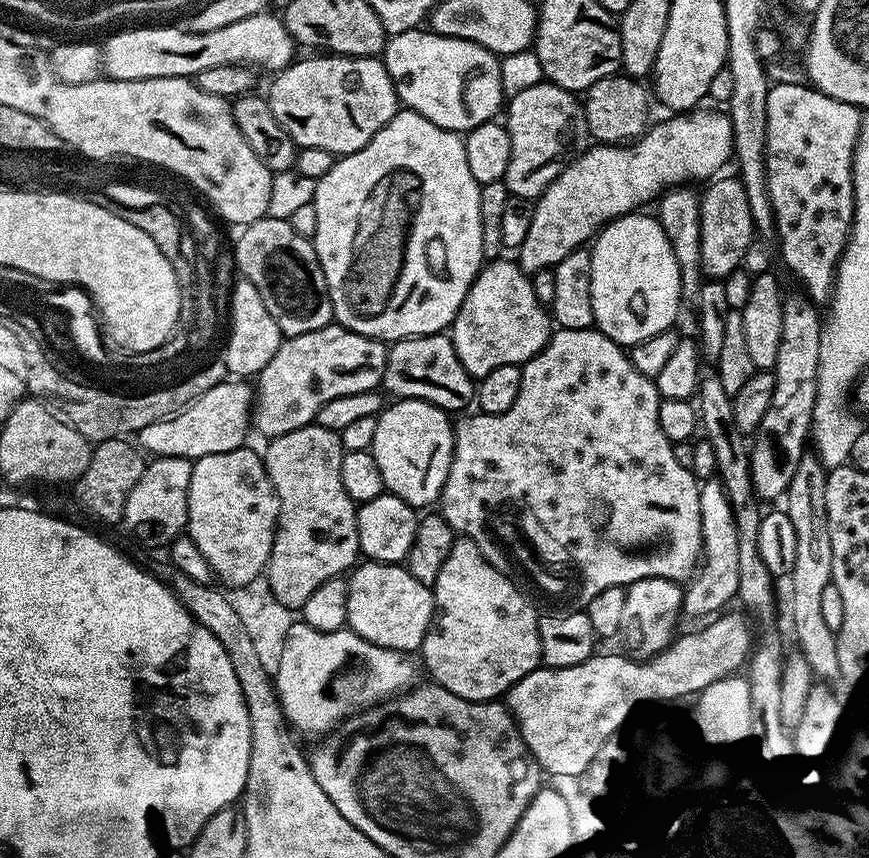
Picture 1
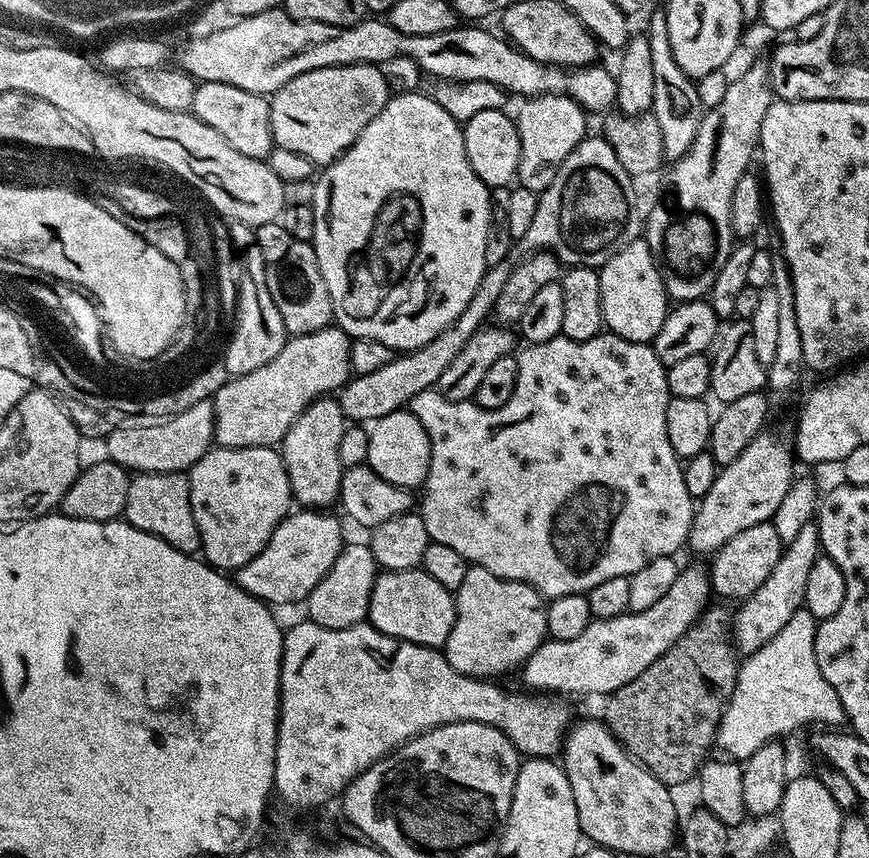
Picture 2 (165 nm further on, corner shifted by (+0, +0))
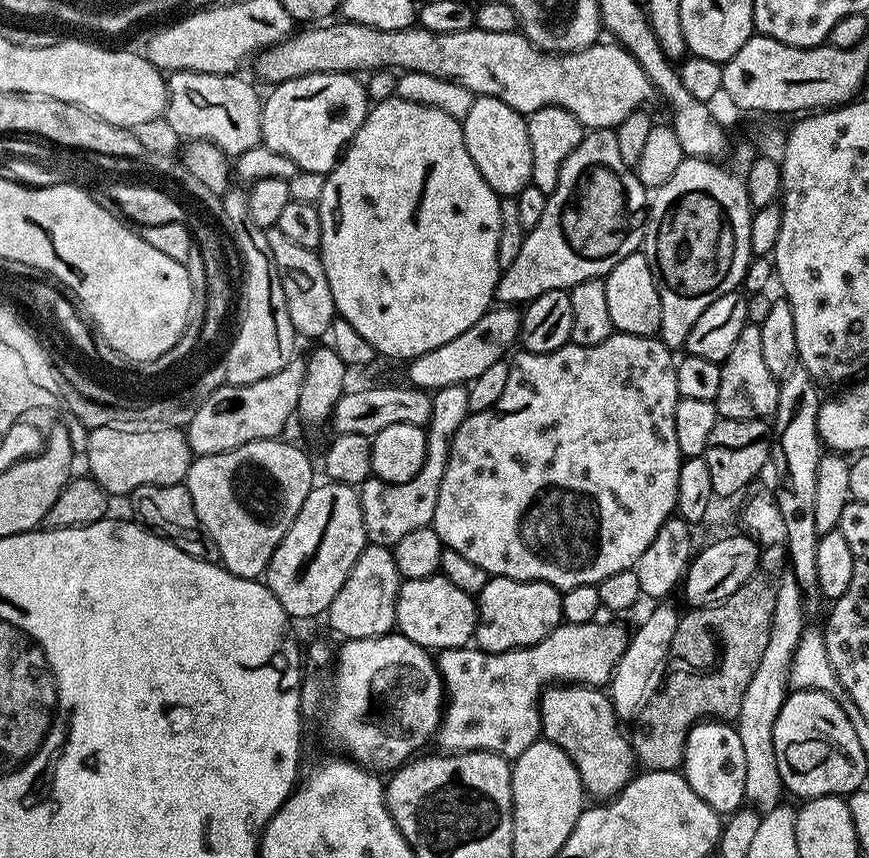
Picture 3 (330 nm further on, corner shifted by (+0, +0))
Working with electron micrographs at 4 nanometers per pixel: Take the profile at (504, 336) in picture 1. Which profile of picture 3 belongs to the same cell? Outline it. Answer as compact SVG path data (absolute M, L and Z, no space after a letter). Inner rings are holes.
M455 384L435 389L431 393L432 409L426 425L428 453L422 462L422 470L410 478L410 482L387 484L384 480L369 477L359 485L360 505L362 506L362 526L366 526L368 543L383 548L392 548L406 534L429 527L434 518L434 506L438 506L438 486L442 486L442 474L446 474L446 462L450 454L452 436L467 418L468 390L465 385Z

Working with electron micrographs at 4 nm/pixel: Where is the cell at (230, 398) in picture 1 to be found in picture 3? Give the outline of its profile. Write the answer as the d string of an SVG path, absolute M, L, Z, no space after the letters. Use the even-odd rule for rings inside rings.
M113 426L110 428L94 428L88 434L87 471L108 493L109 497L127 497L138 486L170 486L184 484L188 479L188 471L193 462L192 447L188 444L188 437L179 428L163 426L144 426L141 432L131 432L128 426Z

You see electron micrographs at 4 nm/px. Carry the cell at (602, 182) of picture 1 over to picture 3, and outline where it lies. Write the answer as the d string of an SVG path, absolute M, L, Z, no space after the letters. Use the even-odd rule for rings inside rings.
M512 306L489 308L482 314L482 318L478 318L478 322L474 322L474 326L470 326L470 330L446 342L446 346L438 346L438 350L430 350L415 357L408 368L407 383L413 388L425 390L471 384L474 378L478 378L478 374L483 374L492 363L505 359L513 351L520 334L520 318L521 313Z

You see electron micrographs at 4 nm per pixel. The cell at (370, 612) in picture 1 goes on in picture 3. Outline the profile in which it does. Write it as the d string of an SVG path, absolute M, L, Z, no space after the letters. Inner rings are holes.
M439 574L404 580L396 599L395 631L429 650L467 648L476 635L476 600Z

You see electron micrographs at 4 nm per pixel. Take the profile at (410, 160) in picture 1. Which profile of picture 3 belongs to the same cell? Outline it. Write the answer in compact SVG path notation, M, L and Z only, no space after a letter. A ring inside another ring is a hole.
M390 99L373 103L351 144L345 147L335 168L327 173L318 207L324 231L318 255L326 270L326 282L330 282L330 294L334 294L339 319L350 322L350 326L354 326L354 330L358 330L358 334L362 334L362 338L366 338L366 342L370 342L370 346L374 346L381 357L393 356L398 360L402 352L407 352L408 357L415 358L430 350L438 350L438 346L446 346L446 342L470 330L470 326L474 326L474 322L478 322L478 318L482 318L482 314L493 307L496 283L502 271L498 266L500 197L482 178L478 166L474 166L466 150L463 123L450 118L450 114L409 100Z

